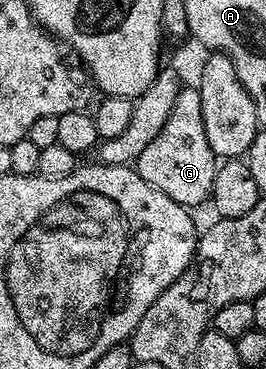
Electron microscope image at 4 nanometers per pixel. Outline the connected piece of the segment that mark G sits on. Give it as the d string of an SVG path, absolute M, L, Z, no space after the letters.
M182 88L178 100L174 100L174 108L170 108L170 120L162 124L162 132L136 157L134 168L146 184L158 188L158 192L166 192L179 206L200 208L212 197L217 165L216 153L206 141L199 89Z

